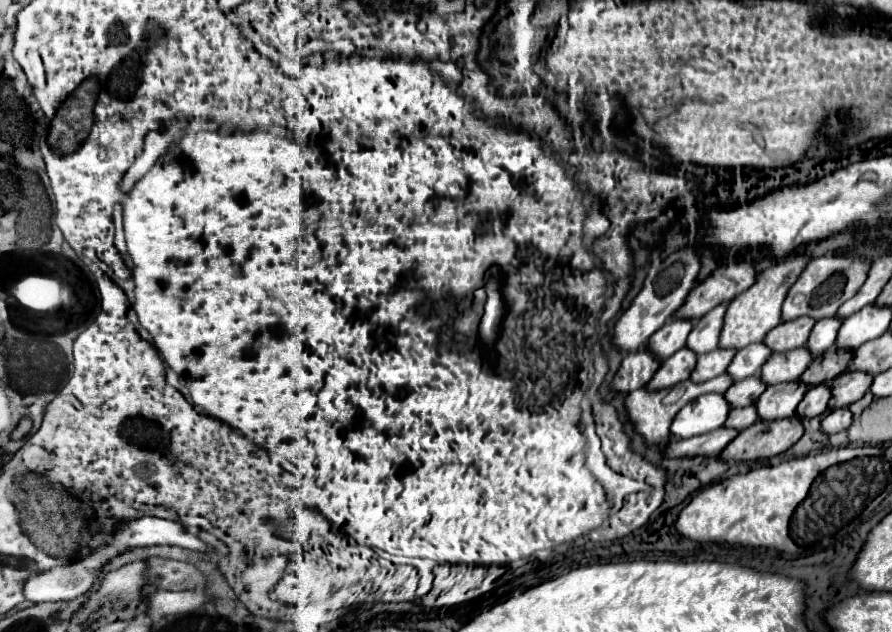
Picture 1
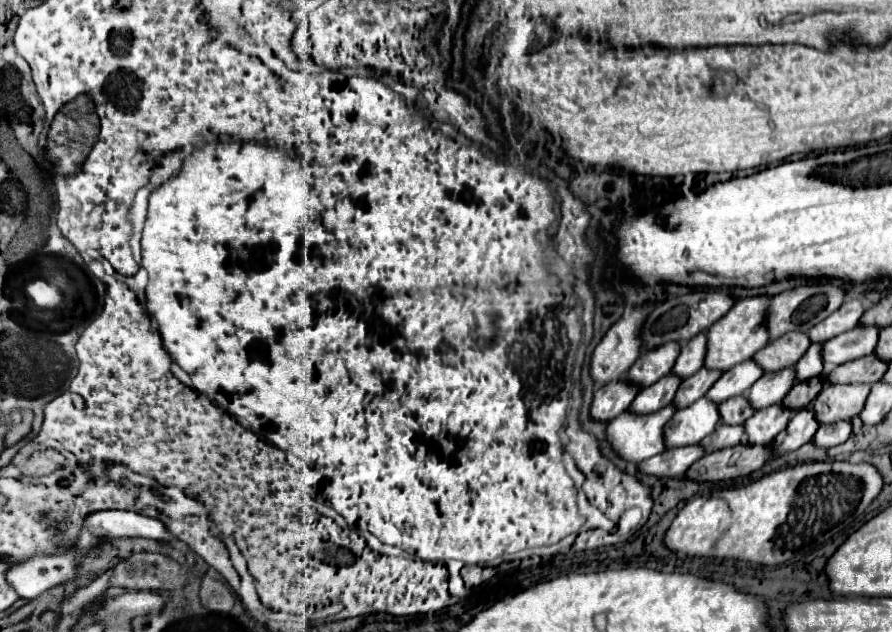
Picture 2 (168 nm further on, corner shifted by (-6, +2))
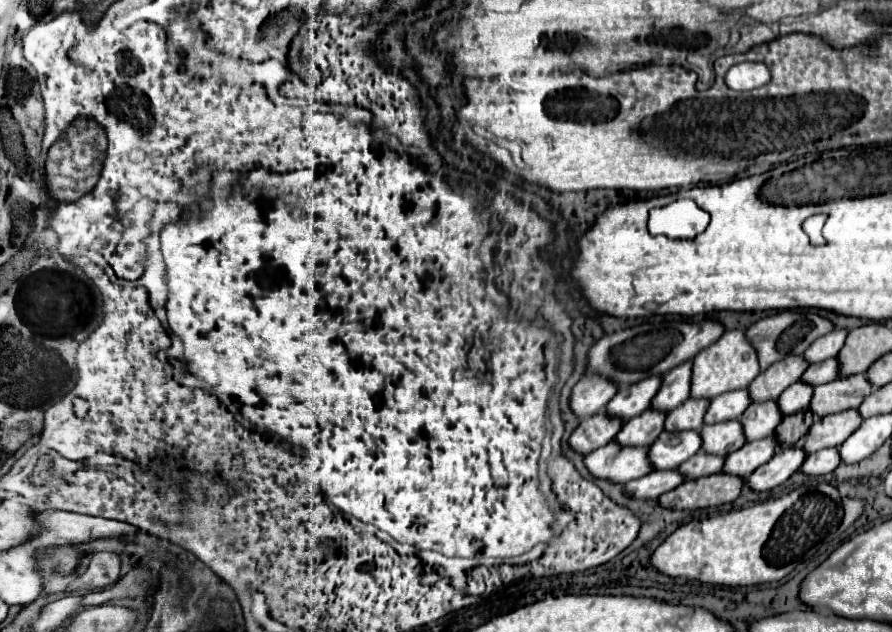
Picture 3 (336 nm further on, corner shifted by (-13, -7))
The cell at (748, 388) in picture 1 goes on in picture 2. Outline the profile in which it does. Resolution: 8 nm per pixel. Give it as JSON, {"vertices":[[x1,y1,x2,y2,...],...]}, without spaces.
{"vertices":[[743,396,729,398,719,406,719,418,727,426,745,424,751,418,751,414,753,414,753,408,749,406,749,402]]}

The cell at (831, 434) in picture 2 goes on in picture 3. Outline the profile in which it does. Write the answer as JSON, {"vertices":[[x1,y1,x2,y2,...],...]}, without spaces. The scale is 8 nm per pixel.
{"vertices":[[826,447,806,457,806,465,802,465,802,473,806,475,824,475,834,471,840,465,838,447]]}

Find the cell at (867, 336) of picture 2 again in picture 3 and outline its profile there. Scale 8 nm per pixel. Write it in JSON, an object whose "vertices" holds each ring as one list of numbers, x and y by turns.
{"vertices":[[830,357,820,363,812,363,806,373,802,375,802,381,810,381,810,385,822,385,830,383,840,377,840,361,838,357]]}

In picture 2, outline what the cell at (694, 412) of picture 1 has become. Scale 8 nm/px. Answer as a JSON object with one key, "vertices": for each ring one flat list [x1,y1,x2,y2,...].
{"vertices":[[699,398,691,406,677,410,673,414,671,424,675,424,675,428,665,426,665,448,697,444,715,430,717,422,719,422,717,406,707,398]]}

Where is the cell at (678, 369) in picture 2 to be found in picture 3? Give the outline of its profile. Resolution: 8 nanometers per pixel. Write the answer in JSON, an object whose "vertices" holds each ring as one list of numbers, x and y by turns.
{"vertices":[[686,361,678,365,678,369,672,369,670,373,664,375,662,387,656,393,652,407,666,413,676,409,682,401,690,397,690,381,692,381,692,361]]}

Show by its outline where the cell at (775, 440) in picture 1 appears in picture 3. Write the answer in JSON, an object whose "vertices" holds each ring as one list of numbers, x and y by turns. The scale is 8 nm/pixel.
{"vertices":[[712,473,700,479,686,479,678,489,664,493,658,501,668,509,704,509,722,503,732,503,746,481,730,473]]}

